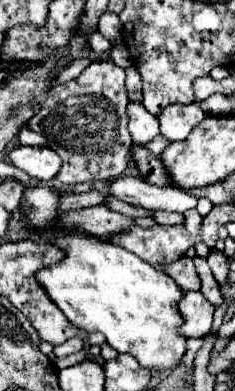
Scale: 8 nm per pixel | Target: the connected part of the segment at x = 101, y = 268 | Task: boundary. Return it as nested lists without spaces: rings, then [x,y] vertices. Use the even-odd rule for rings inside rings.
[[[25,187],[25,221],[33,229],[37,229],[47,241],[67,253],[61,263],[41,269],[37,273],[37,279],[45,287],[47,295],[81,331],[101,331],[115,351],[133,355],[141,367],[177,367],[187,351],[187,337],[179,333],[183,317],[177,309],[183,291],[165,271],[159,273],[155,267],[151,267],[131,251],[125,251],[123,247],[105,243],[93,235],[83,235],[79,231],[59,231],[55,223],[59,217],[57,199],[57,189]]]

